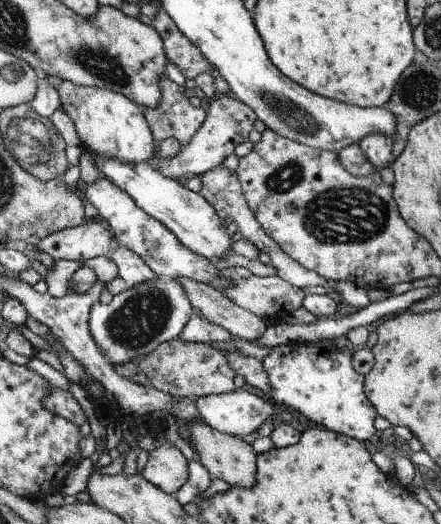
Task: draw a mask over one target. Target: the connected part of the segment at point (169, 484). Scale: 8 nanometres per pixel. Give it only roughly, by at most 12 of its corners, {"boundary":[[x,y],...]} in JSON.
{"boundary":[[163,438],[140,475],[175,495],[188,480],[188,461]]}

